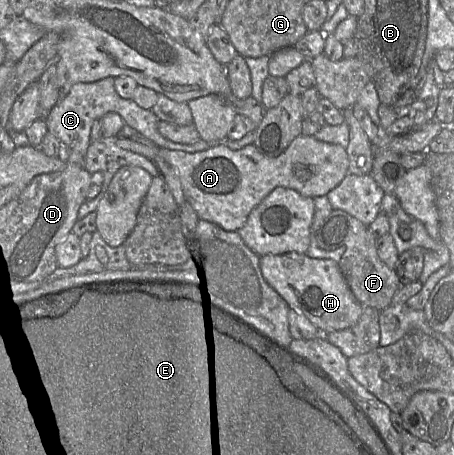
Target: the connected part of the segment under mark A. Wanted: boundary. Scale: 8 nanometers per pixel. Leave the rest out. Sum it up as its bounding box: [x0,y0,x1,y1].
[115,134,349,231]

